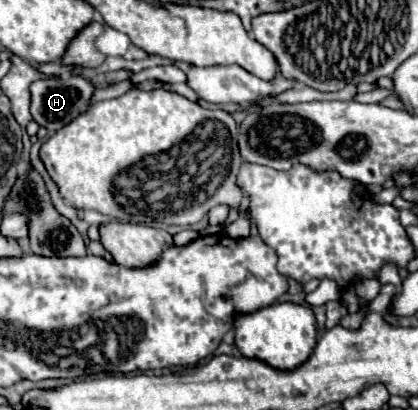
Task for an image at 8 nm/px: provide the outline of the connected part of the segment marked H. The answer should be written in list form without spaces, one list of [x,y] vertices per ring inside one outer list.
[[[52,77],[34,81],[30,91],[32,117],[54,133],[88,109],[94,87],[84,77]]]

